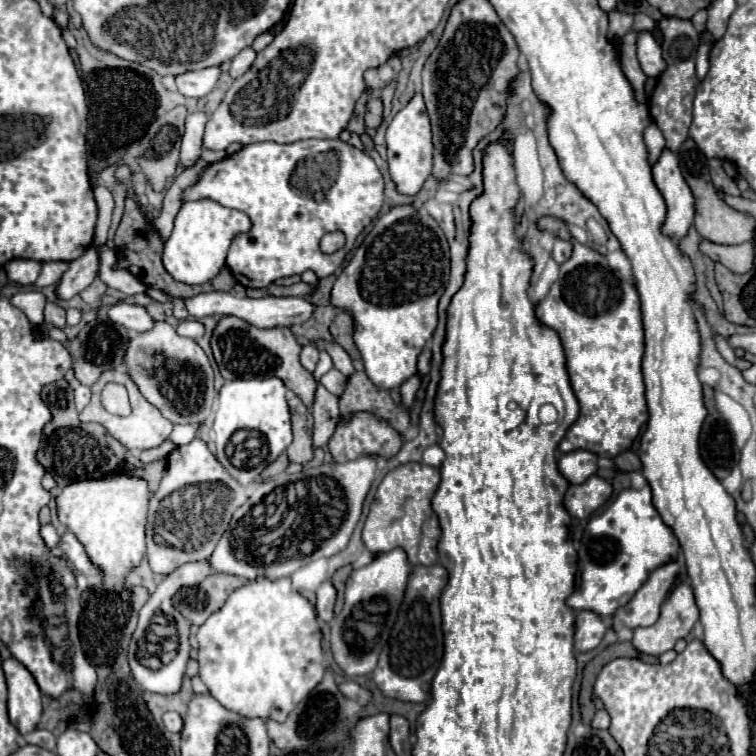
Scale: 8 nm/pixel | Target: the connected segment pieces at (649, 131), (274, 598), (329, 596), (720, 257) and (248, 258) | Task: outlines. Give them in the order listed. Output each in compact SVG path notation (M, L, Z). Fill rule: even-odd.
M651 123L645 129L645 145L647 145L647 151L649 151L649 161L655 163L657 157L661 155L661 149L665 147L665 137L655 123Z
M265 577L257 581L245 581L245 585L233 591L215 615L211 615L205 625L199 627L199 677L209 687L211 695L229 711L241 717L261 717L273 721L285 721L289 713L317 687L323 679L323 651L321 651L321 631L311 603L291 591L289 577L269 581Z
M325 581L317 589L317 615L321 621L331 621L333 605L335 605L335 587L331 581Z
M703 239L699 243L699 251L717 263L723 263L733 273L747 273L755 257L753 241L745 241L741 245L717 245L717 243Z
M307 139L289 145L279 143L253 143L245 145L241 151L227 155L223 161L209 165L199 181L183 193L185 201L195 199L213 199L225 207L241 209L249 215L253 227L249 233L235 237L227 265L233 277L243 287L269 287L275 279L301 275L303 271L313 271L319 279L329 277L345 259L345 255L353 249L357 235L371 223L371 219L379 213L383 205L383 177L375 165L375 161L365 153L355 149L353 145L341 139ZM343 231L347 243L343 249L323 255L319 251L319 241L325 233Z

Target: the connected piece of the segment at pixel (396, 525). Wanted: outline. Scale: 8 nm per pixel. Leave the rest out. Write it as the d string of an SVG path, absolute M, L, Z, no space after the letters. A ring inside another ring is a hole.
M407 463L389 471L377 489L363 527L365 547L371 553L385 553L395 547L403 547L411 565L435 565L441 527L437 515L431 509L431 497L439 481L439 469L423 463Z

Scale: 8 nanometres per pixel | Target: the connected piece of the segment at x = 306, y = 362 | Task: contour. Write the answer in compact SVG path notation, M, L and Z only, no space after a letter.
M305 345L303 351L301 351L301 365L307 369L307 371L313 371L315 365L319 361L319 349L315 345Z

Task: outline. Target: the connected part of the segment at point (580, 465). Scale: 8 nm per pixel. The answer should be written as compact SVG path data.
M573 451L559 457L559 471L569 483L585 483L597 471L597 455L591 451Z

